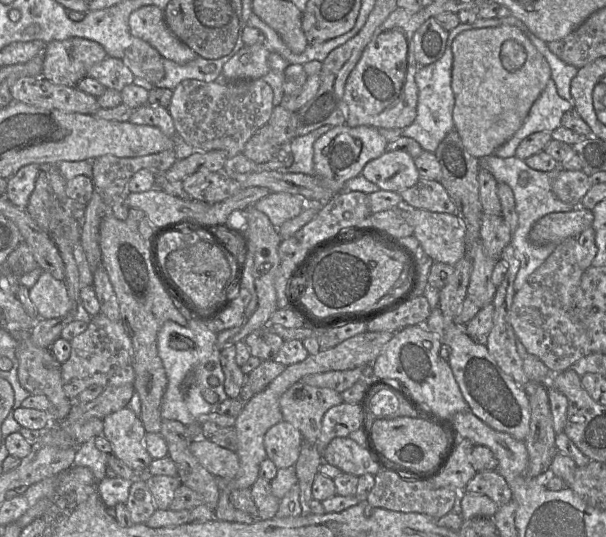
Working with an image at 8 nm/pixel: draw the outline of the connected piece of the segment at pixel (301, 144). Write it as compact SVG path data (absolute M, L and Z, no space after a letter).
M324 125L320 128L303 136L296 136L290 143L289 148L294 156L294 163L288 169L280 169L276 171L303 173L315 176L314 170L314 143L322 135L330 131L333 126Z

